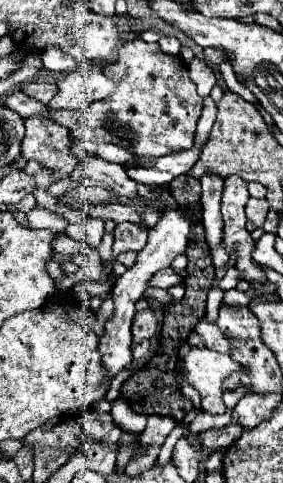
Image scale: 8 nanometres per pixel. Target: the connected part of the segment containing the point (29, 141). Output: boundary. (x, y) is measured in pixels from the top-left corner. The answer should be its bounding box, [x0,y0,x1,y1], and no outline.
[22,117,78,181]

